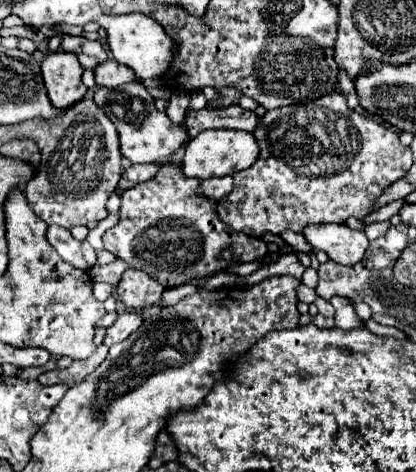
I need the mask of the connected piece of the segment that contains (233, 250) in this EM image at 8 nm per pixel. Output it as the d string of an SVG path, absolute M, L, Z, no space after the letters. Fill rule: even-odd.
M167 165L161 167L153 179L127 189L121 197L121 219L113 229L105 231L103 247L111 251L117 259L123 259L129 267L145 271L149 277L153 277L167 289L183 283L199 283L231 265L251 263L265 257L269 251L261 239L251 239L249 235L243 235L239 231L235 233L231 231L231 227L223 225L215 211L217 203L197 195L199 183L199 179L185 177L179 167Z

